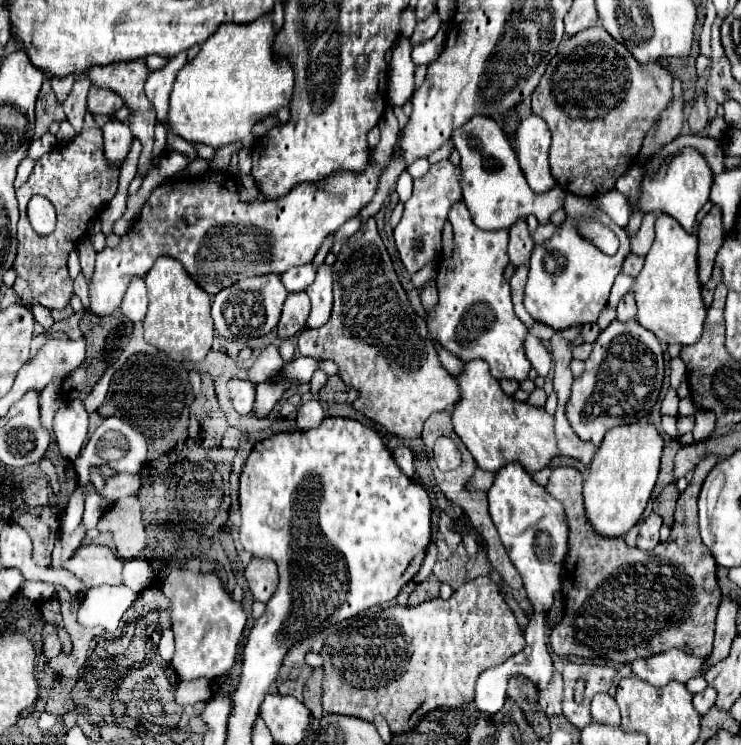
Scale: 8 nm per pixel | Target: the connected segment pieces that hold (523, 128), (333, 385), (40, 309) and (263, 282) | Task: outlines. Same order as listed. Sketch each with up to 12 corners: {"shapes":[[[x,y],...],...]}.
{"shapes":[[[539,116],[513,136],[519,166],[535,192],[557,182],[549,170],[551,132]],[[335,374],[319,390],[321,402],[353,402],[357,392]],[[33,304],[33,314],[43,328],[51,328],[51,310]],[[275,274],[213,296],[217,336],[249,340],[279,322],[287,290]]]}

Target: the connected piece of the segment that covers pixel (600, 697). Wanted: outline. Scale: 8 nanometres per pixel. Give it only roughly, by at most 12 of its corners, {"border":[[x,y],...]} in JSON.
{"border":[[609,694],[593,698],[593,722],[619,726],[619,708]]}

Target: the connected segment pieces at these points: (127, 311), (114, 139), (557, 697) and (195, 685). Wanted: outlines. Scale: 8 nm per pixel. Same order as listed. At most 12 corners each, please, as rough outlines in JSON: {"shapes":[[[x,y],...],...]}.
{"shapes":[[[143,278],[131,280],[121,312],[141,322],[147,312]],[[111,118],[103,126],[107,160],[123,164],[133,134]],[[553,674],[549,688],[539,692],[547,716],[563,714],[563,678]],[[207,678],[181,682],[175,692],[179,706],[207,702],[211,688]]]}

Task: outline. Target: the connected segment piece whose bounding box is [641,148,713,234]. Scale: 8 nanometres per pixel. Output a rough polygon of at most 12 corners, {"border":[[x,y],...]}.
{"border":[[697,150],[687,166],[645,178],[641,210],[673,216],[689,234],[713,174]]}

